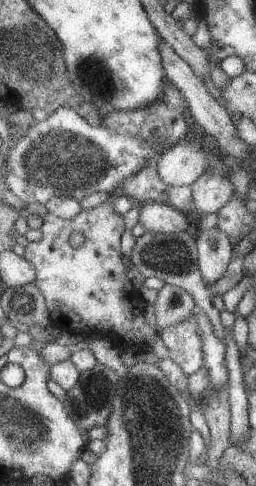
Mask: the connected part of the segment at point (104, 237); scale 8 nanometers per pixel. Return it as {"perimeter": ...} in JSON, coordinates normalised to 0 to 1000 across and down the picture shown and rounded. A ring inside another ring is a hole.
{"perimeter":[[[434,407],[371,426],[316,430],[277,451],[238,451],[199,438],[176,440],[164,451],[160,492],[105,500],[86,527],[137,553],[133,584],[168,605],[199,669],[227,673],[242,683],[285,683],[324,693],[348,687],[418,691],[449,712],[473,714],[477,724],[496,722],[504,714],[527,718],[527,726],[582,724],[617,683],[566,663],[559,652],[570,623],[488,566],[465,514],[465,488],[484,473],[480,447],[441,434]],[[285,477],[324,484],[328,496],[316,504],[281,508],[270,502],[270,486]]]}

